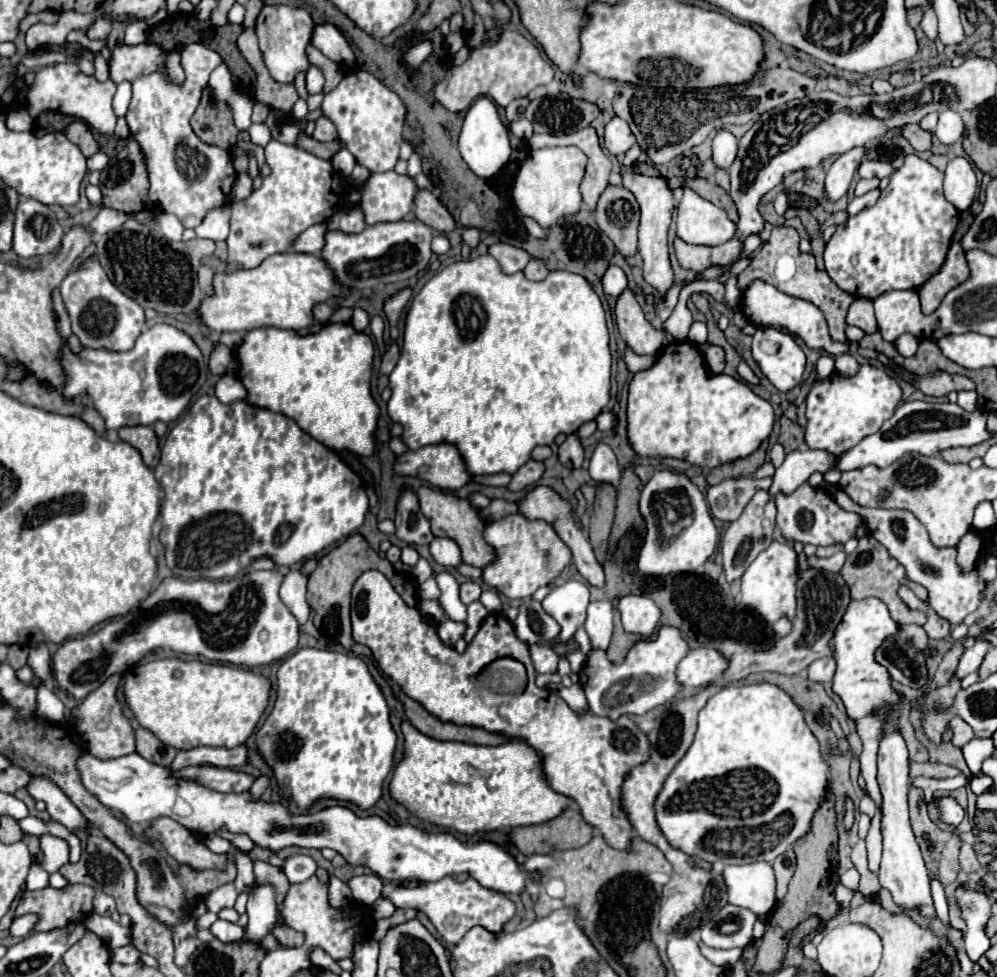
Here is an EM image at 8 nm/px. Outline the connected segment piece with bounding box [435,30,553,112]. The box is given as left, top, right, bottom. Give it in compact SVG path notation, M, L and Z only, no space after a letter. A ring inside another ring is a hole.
M505 30L495 44L485 44L479 50L471 50L469 58L461 66L447 70L445 78L435 86L435 98L451 112L467 110L479 96L489 96L497 106L507 106L517 98L527 96L535 86L549 84L553 80L553 66L543 58L539 48L523 34Z

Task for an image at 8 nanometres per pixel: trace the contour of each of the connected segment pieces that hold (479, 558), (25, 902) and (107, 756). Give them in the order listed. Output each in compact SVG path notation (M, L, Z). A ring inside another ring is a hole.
M421 486L417 490L417 496L419 496L419 502L421 502L421 512L431 522L431 532L435 536L439 536L439 538L455 540L459 544L459 548L461 548L465 564L471 564L471 566L477 566L477 568L485 568L487 564L497 560L497 550L491 544L487 544L485 538L483 538L485 520L479 516L479 510L469 504L467 498L445 494L445 492L433 490L429 486Z
M67 884L65 888L47 886L37 892L25 892L15 914L37 912L41 920L35 930L61 928L89 916L93 912L93 898L95 890L85 884Z
M113 674L107 678L95 692L91 692L79 708L71 710L73 716L77 716L77 730L85 740L87 750L99 758L99 760L113 760L135 752L135 736L131 728L131 720L123 714L123 706L117 700L117 686L119 686L121 674Z

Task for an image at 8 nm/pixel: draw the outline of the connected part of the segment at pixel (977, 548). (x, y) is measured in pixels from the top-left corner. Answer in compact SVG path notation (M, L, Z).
M969 530L969 532L959 540L957 552L959 552L959 556L957 556L959 564L961 564L965 570L973 568L973 564L977 562L979 554L981 554L981 538L979 538L979 534L977 534L975 530Z

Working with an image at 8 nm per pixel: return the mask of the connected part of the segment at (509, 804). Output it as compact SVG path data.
M409 722L401 724L405 734L405 756L393 772L391 796L399 800L417 818L433 822L443 828L453 828L463 834L475 834L483 830L509 830L517 826L543 824L557 818L563 808L569 808L575 800L561 796L549 788L543 772L543 756L527 742L507 742L499 746L473 746L465 742L439 742L417 732Z

